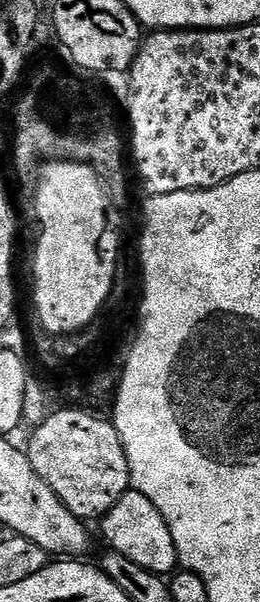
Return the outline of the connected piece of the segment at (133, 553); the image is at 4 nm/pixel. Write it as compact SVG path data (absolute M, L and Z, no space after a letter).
M128 489L121 496L121 500L113 504L110 512L102 515L102 522L103 534L112 551L141 564L143 568L149 568L154 574L170 575L180 565L179 553L169 524L155 507L153 500L149 500L149 496L145 496L140 490Z

